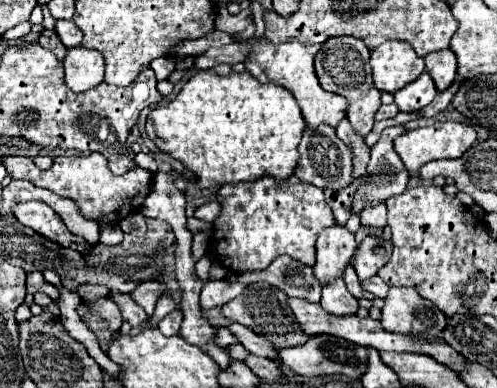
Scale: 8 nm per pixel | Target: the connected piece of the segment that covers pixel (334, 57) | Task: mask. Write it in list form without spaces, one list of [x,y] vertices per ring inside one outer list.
[[[352,36],[326,40],[324,48],[316,54],[316,76],[326,92],[334,92],[348,98],[350,102],[348,120],[360,136],[366,136],[374,126],[374,114],[380,108],[380,96],[382,96],[382,92],[372,84],[370,50],[366,48],[366,44]]]

